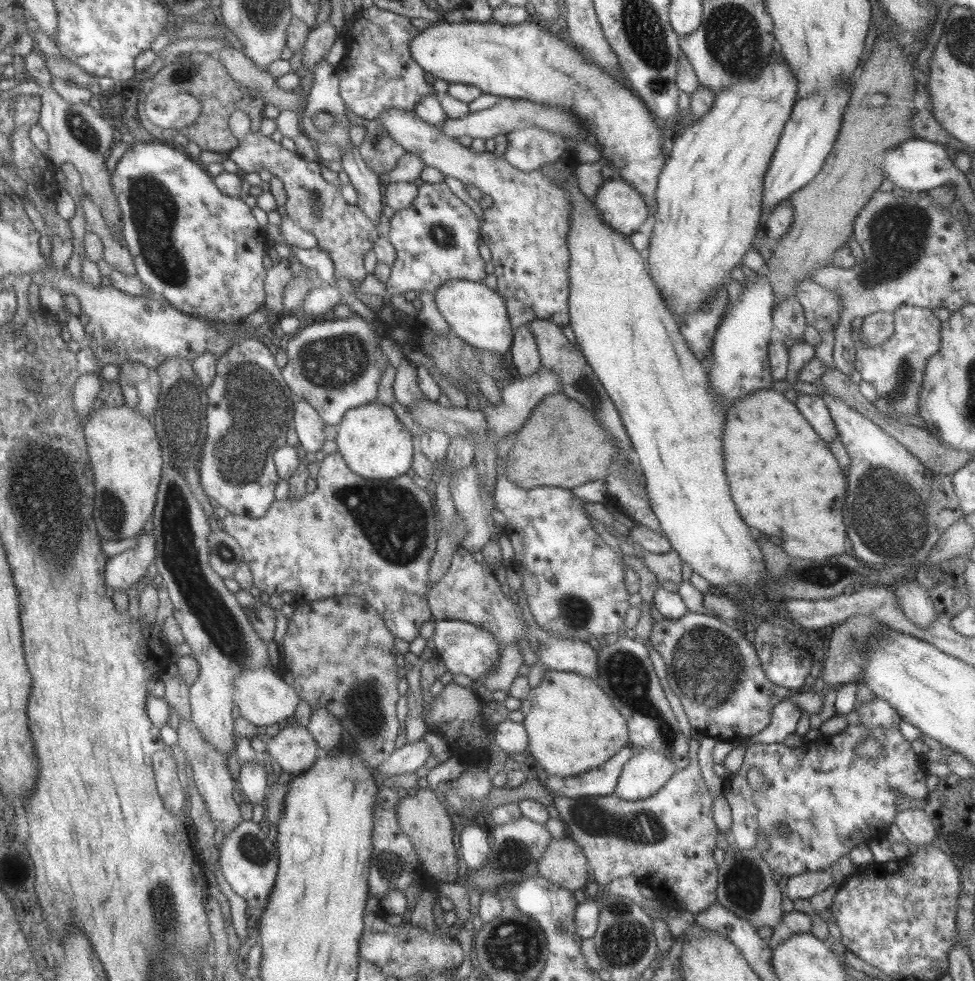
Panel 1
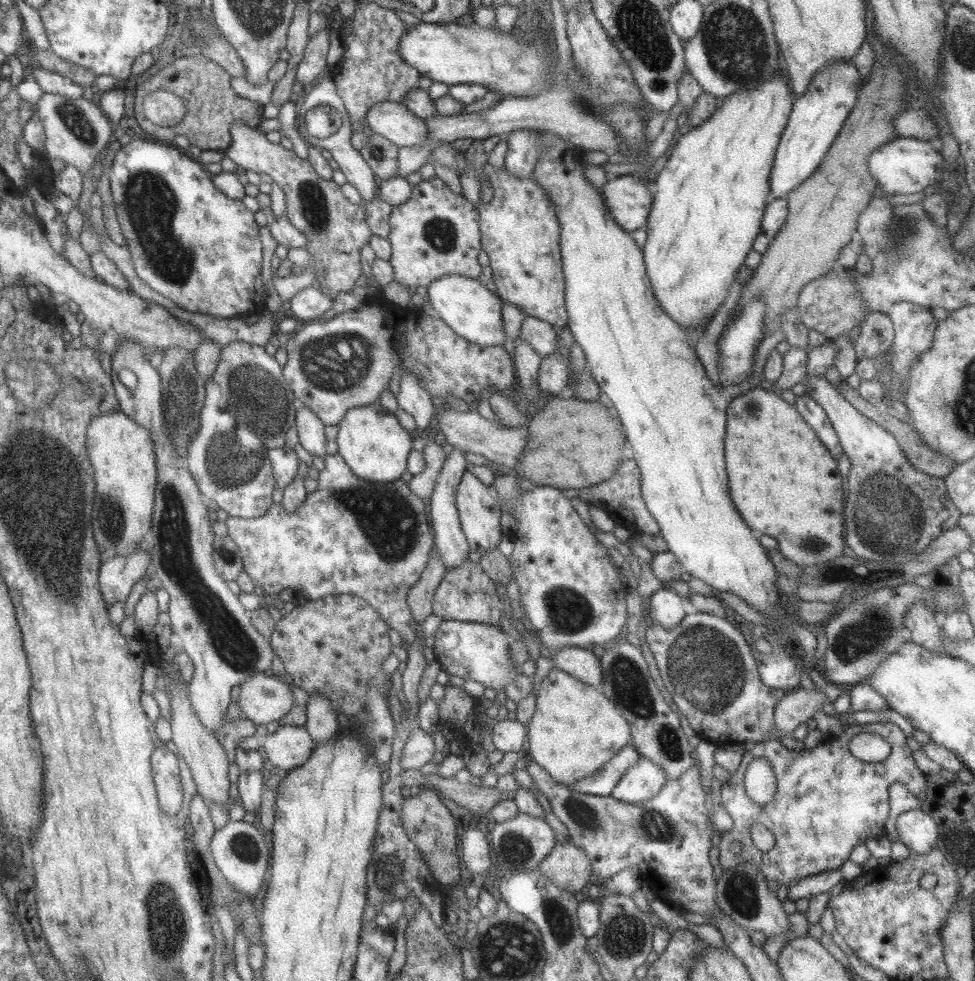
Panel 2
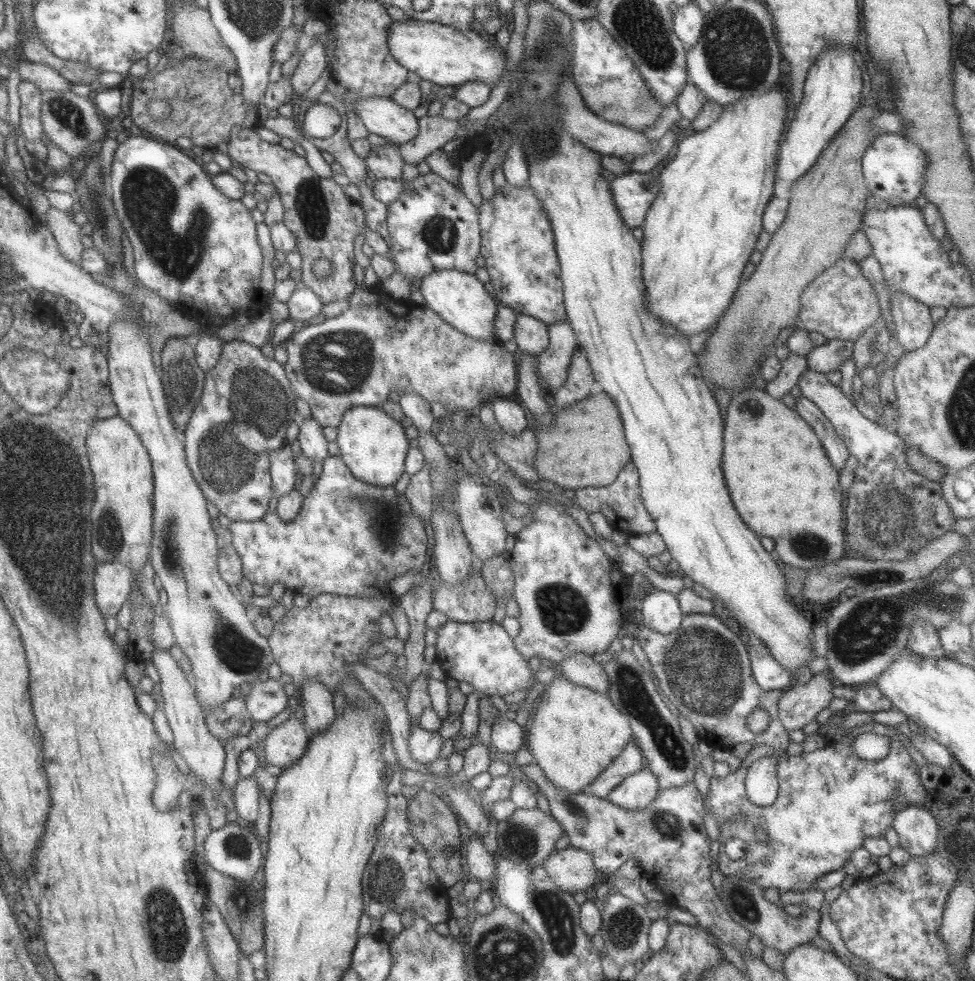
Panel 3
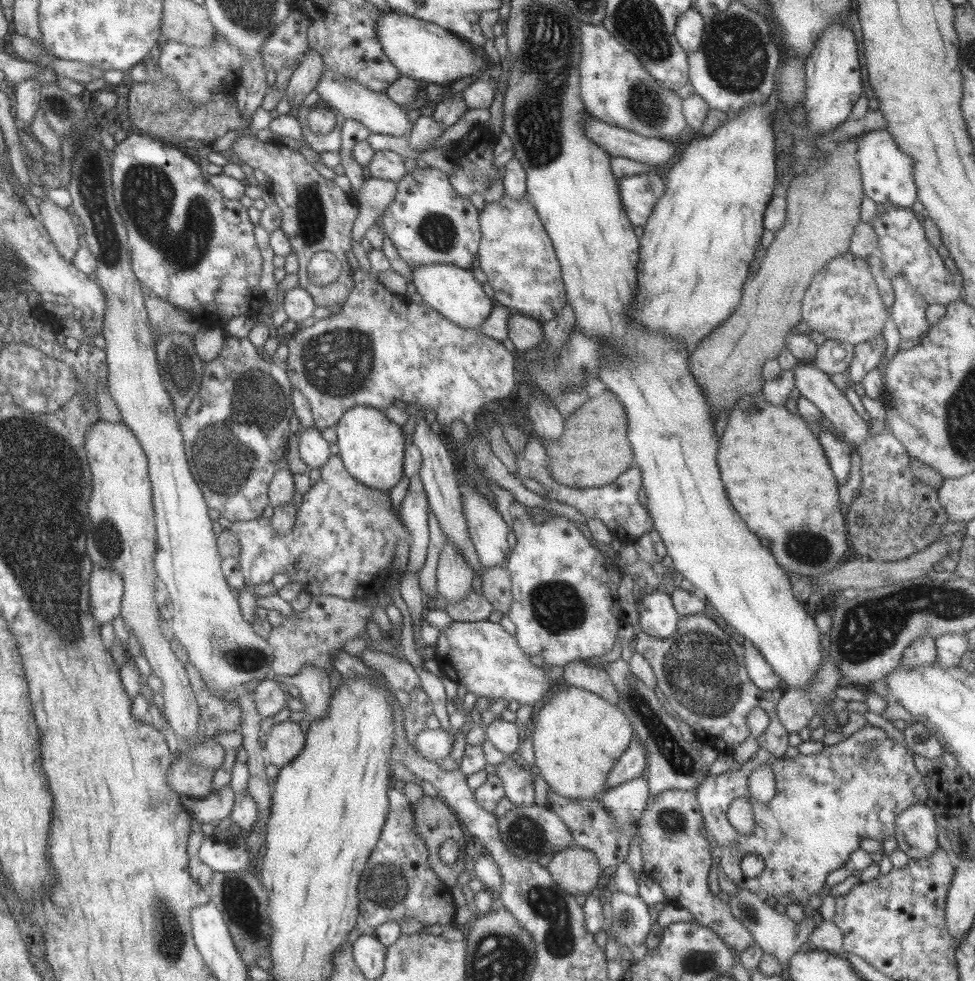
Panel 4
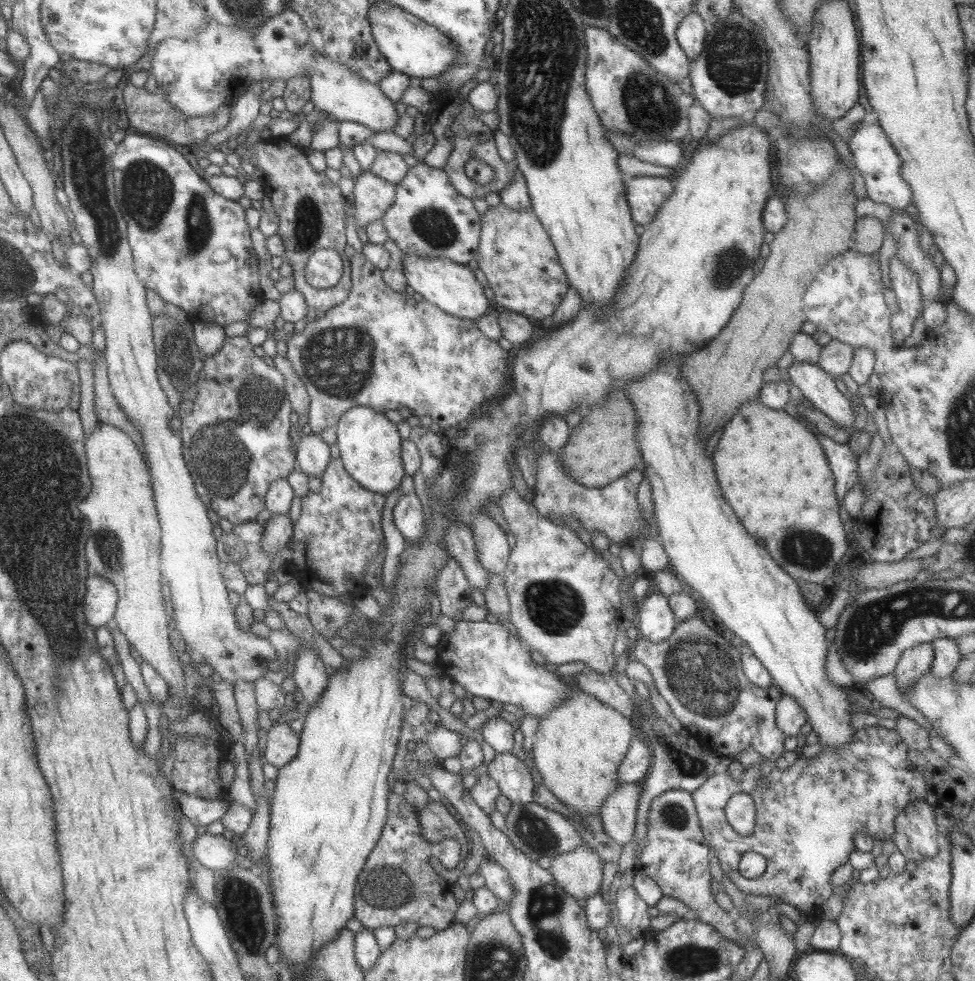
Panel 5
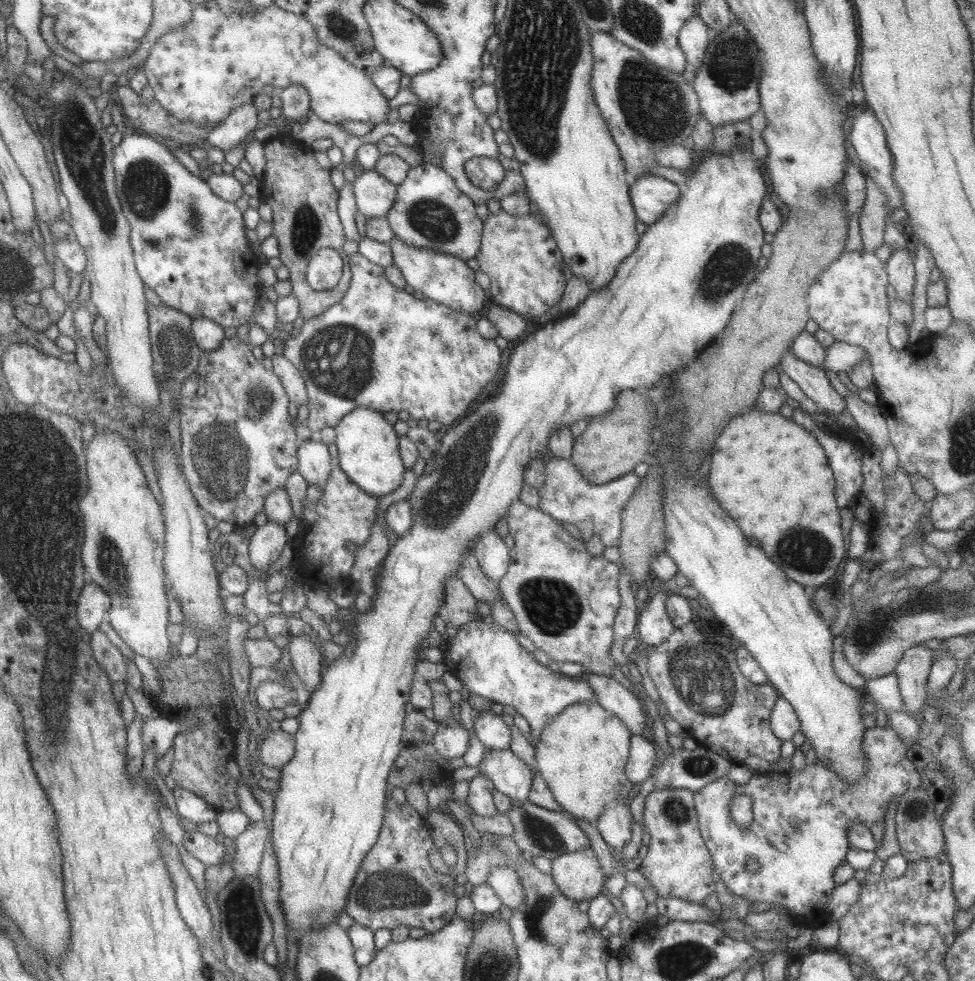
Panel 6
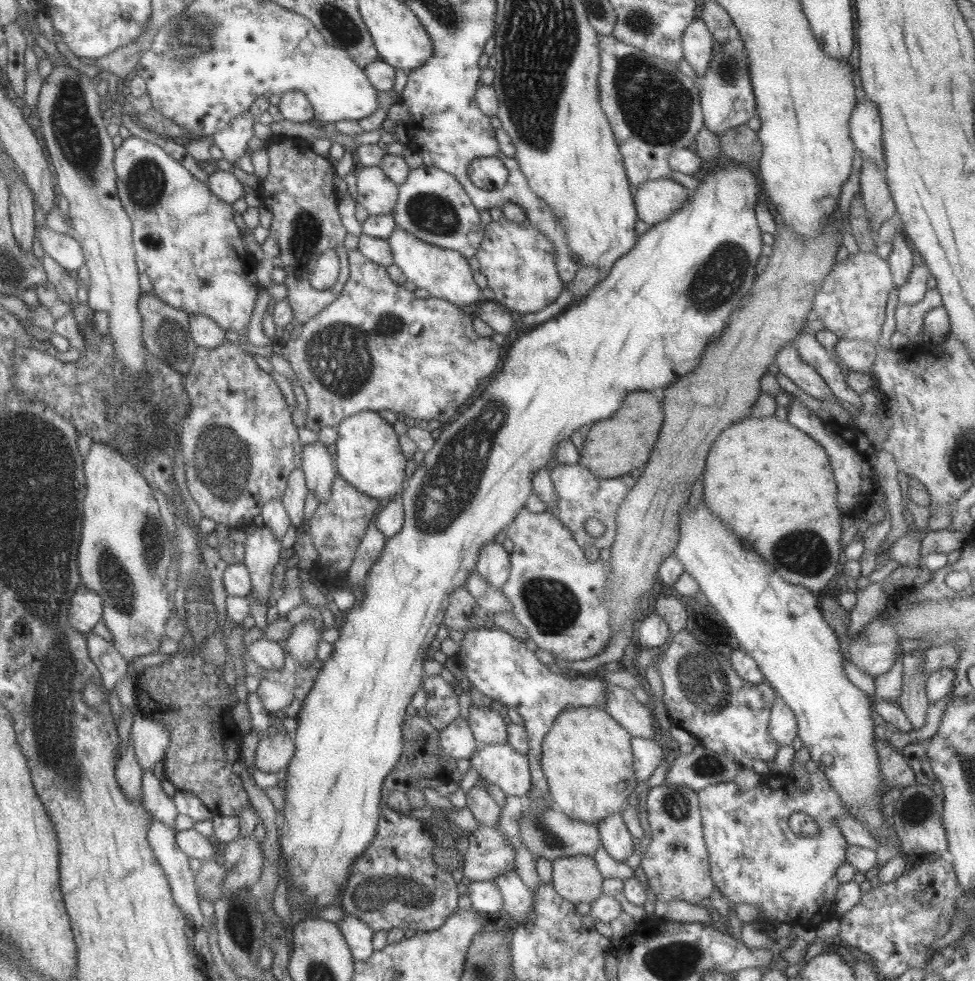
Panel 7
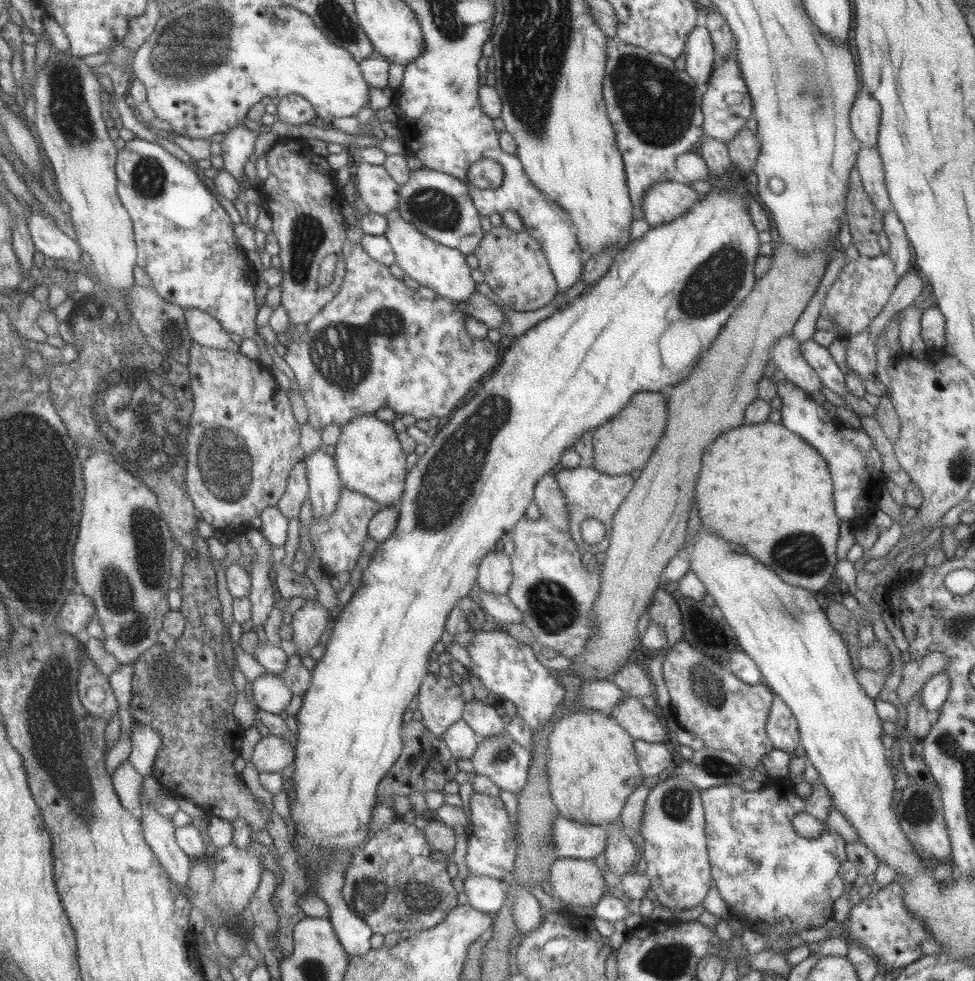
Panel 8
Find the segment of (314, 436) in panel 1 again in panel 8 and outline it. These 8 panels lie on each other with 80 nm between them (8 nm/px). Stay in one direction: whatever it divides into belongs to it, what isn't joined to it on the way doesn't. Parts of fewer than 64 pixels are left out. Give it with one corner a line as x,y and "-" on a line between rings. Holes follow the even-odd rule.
320,447
301,461
307,467
308,499
314,518
327,518
335,512
341,494
342,483
334,457

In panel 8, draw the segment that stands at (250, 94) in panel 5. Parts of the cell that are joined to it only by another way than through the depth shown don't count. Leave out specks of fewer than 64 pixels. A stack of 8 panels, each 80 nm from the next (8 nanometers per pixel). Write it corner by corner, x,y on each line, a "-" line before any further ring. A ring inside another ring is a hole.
242,124
223,134
221,144
221,159
223,160
222,170
229,173
237,180
243,176
245,162
253,156
253,145
257,134
247,130

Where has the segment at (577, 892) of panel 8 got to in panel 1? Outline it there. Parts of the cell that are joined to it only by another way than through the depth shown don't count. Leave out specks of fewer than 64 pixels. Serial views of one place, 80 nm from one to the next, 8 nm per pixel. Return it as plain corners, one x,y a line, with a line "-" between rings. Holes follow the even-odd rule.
569,836
552,838
537,862
537,874
565,890
574,892
590,881
588,863
580,846

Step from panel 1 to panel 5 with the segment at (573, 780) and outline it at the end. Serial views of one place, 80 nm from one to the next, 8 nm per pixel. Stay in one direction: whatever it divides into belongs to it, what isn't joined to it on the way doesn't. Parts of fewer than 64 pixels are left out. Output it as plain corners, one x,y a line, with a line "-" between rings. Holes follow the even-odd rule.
637,734
631,737
626,756
618,766
618,781
636,784
645,780
648,773
652,752
646,742

